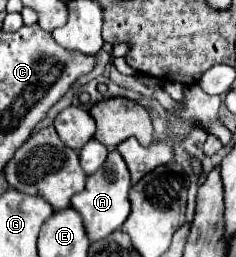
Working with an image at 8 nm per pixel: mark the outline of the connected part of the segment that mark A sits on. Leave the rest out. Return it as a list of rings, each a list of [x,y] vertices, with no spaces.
[[[111,151],[107,161],[95,171],[95,175],[87,177],[87,187],[81,193],[73,195],[71,207],[81,213],[85,231],[91,241],[99,241],[99,239],[111,235],[113,231],[121,229],[121,225],[125,223],[125,219],[129,217],[129,211],[131,211],[129,197],[127,197],[129,187],[131,187],[129,169],[127,169],[123,157],[119,155],[119,151]]]

